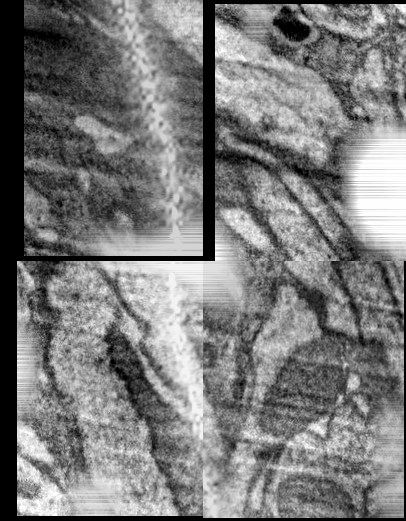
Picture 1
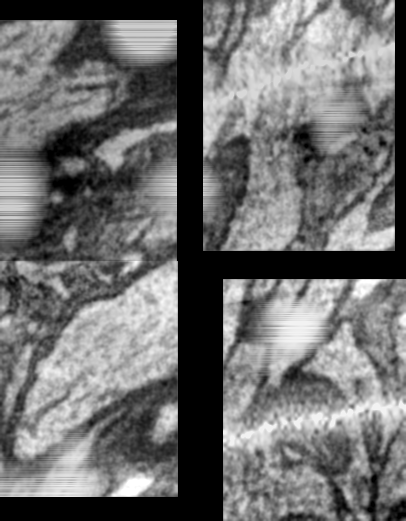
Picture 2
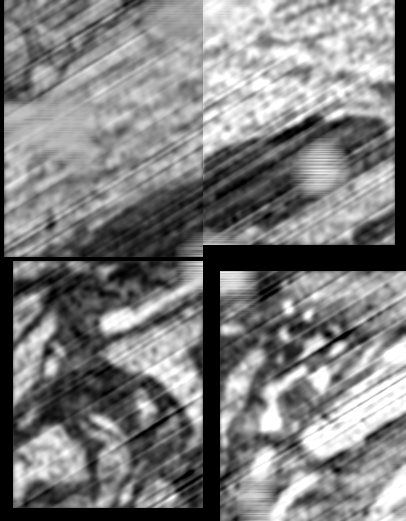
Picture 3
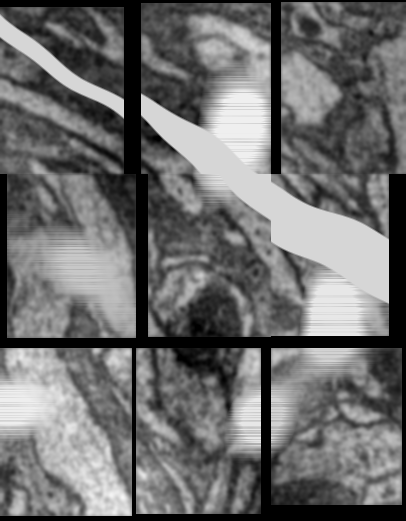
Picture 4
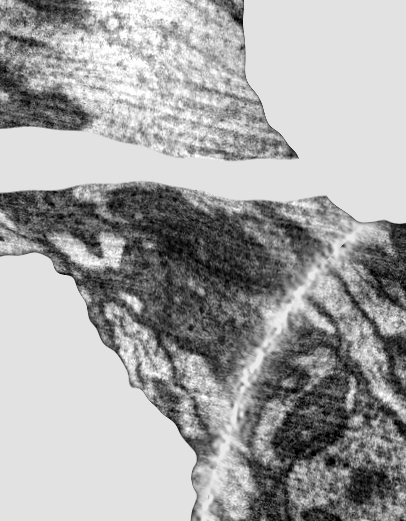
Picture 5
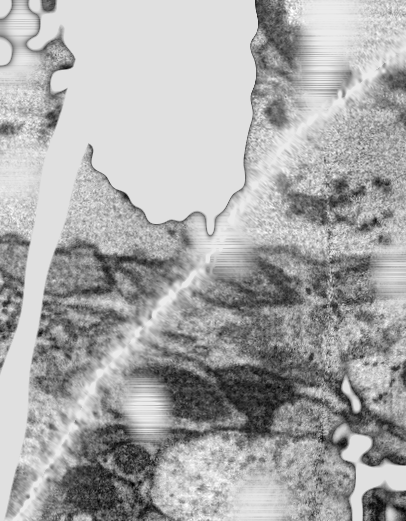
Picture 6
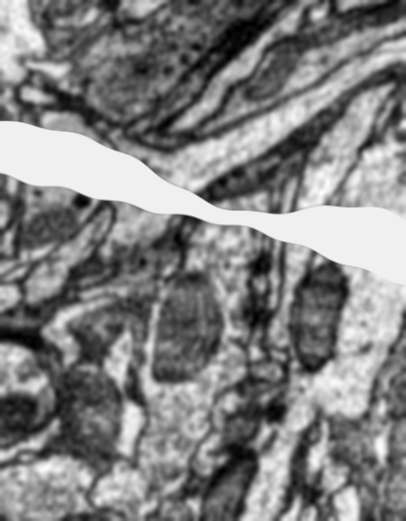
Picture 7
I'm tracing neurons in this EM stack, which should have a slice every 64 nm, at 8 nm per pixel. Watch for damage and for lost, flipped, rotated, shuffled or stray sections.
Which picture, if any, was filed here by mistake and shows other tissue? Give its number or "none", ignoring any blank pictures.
6

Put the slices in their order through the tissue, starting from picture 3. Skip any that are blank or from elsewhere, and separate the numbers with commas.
3, 5, 2, 1, 4, 7

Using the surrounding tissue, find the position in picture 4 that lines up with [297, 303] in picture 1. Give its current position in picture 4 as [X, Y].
[271, 327]

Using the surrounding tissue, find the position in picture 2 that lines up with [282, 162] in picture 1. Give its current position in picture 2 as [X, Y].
[118, 403]

